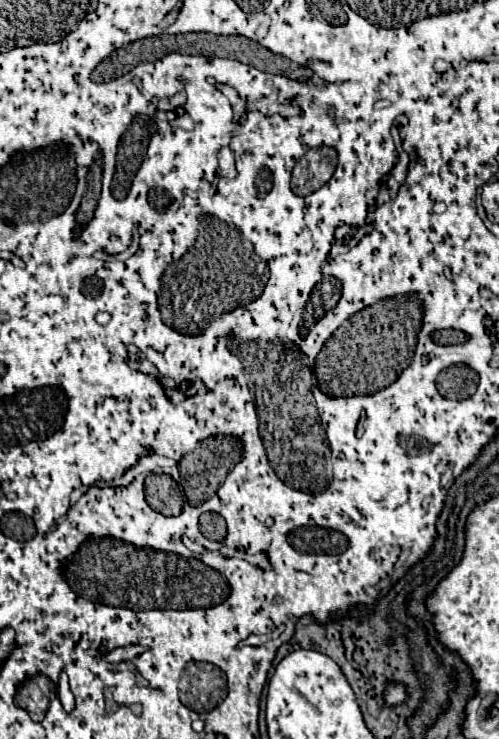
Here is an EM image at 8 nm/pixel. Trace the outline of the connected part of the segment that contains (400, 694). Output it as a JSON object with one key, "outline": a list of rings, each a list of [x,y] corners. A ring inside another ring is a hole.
{"outline":[[[390,685],[386,687],[386,703],[388,705],[398,705],[406,699],[406,689],[402,685]]]}

